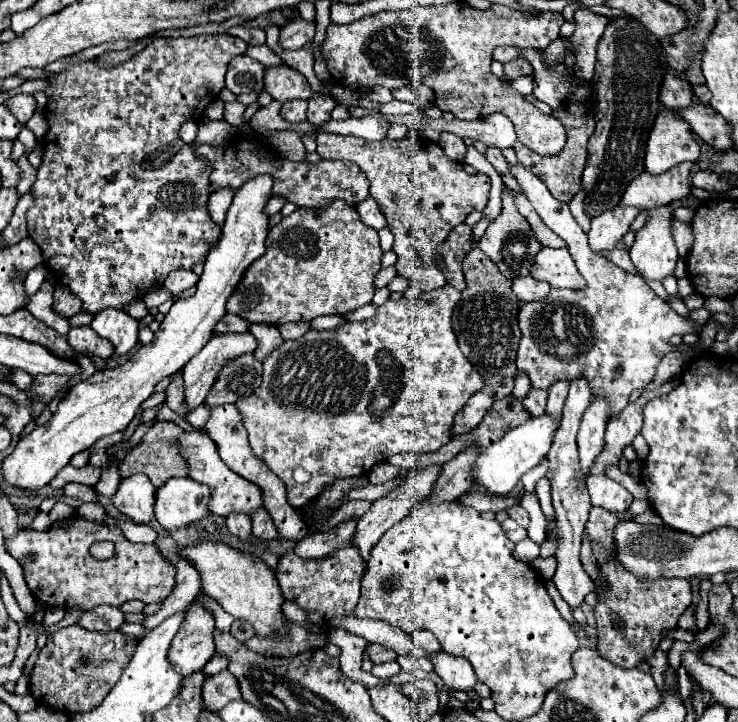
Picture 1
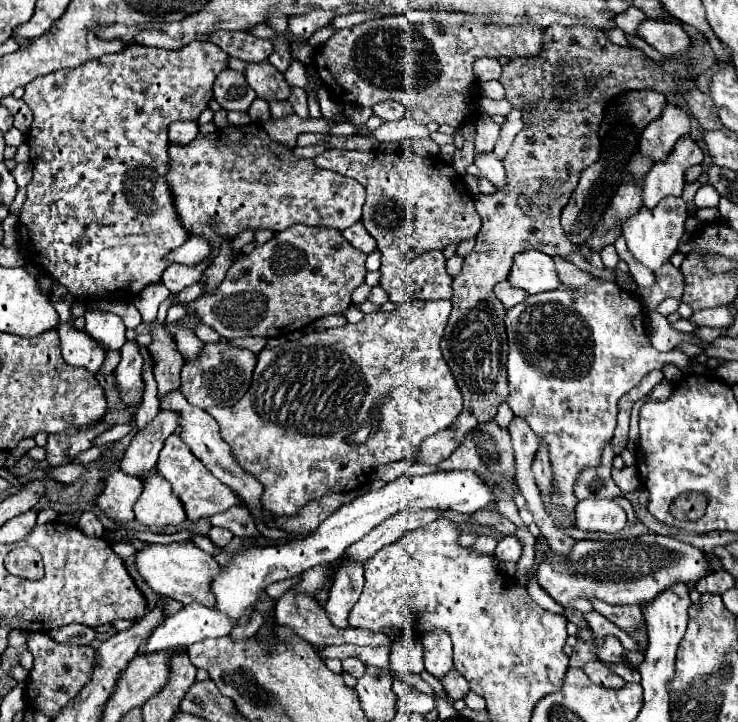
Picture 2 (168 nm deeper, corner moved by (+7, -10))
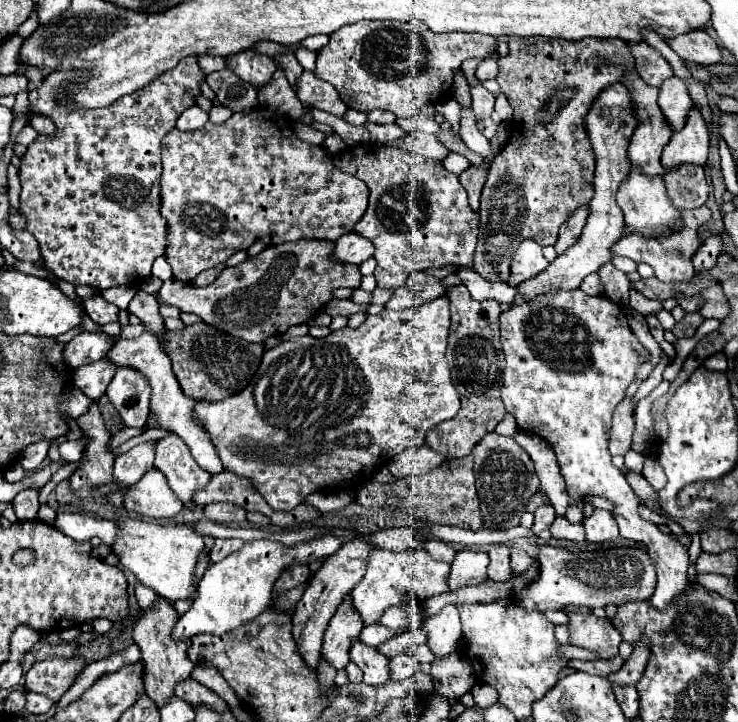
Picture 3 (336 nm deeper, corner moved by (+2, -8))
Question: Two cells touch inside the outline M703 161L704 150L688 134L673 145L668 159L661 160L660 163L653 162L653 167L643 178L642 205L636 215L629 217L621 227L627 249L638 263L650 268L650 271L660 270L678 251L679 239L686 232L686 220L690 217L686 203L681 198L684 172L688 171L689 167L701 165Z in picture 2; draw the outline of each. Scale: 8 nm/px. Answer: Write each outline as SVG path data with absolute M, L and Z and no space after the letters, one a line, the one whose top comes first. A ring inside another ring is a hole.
M689 134L682 136L673 145L668 159L654 163L649 173L643 178L642 205L648 208L657 207L665 196L681 197L684 189L684 172L689 167L701 165L704 161L704 150Z
M665 196L657 207L648 208L641 205L636 215L628 218L622 227L622 236L625 238L627 249L633 254L634 259L650 271L658 271L668 263L669 258L678 251L679 239L686 232L686 220L690 217L683 198Z

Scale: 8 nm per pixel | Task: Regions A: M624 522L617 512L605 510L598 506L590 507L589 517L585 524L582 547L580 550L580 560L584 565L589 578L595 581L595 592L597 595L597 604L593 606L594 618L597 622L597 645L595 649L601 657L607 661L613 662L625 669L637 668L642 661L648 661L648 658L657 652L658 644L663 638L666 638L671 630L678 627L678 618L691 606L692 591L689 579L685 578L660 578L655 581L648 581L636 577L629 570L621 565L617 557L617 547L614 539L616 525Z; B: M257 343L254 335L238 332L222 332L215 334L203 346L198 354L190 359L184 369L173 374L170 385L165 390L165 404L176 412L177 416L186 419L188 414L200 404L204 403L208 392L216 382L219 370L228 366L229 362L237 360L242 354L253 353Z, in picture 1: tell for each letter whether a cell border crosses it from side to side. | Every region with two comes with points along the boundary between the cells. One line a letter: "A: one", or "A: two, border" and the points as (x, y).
A: two, border (584, 533), (590, 543), (591, 555), (598, 567), (599, 575), (596, 581)
B: two, border (181, 371), (184, 405), (190, 411)

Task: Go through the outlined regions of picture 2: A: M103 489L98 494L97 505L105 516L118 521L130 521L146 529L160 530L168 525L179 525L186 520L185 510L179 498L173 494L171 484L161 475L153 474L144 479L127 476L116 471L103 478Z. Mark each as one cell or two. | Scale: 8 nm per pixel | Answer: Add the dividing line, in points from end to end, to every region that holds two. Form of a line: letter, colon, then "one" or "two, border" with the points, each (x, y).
A: two, border (142, 479), (142, 489), (132, 506), (134, 521)

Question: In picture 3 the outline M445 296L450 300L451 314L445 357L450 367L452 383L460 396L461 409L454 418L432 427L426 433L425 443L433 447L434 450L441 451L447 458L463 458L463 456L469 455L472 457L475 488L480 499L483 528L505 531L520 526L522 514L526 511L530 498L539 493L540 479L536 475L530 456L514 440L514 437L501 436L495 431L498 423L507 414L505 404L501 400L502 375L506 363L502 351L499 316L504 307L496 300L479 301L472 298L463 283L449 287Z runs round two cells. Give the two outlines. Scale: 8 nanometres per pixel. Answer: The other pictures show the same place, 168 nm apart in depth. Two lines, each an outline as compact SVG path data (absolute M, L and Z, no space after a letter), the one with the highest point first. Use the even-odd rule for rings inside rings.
M463 283L449 287L451 324L445 353L452 383L460 396L461 409L458 414L445 422L432 427L426 433L425 443L447 458L469 456L472 447L485 434L495 431L496 426L507 414L501 400L503 370L506 366L502 351L499 316L504 307L496 300L472 298Z
M496 431L485 434L472 447L470 457L473 459L475 488L480 499L483 528L507 530L520 526L523 512L534 496L539 493L540 479L536 475L530 456L520 447L514 437L501 436Z

